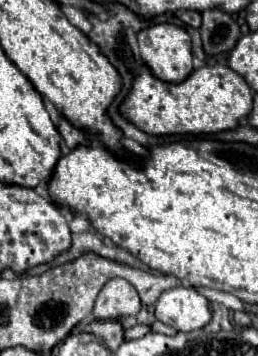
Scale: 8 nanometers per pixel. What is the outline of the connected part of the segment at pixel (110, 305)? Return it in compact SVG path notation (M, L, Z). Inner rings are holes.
M109 279L95 301L93 315L97 319L115 319L137 315L139 309L141 301L135 287L125 279Z

